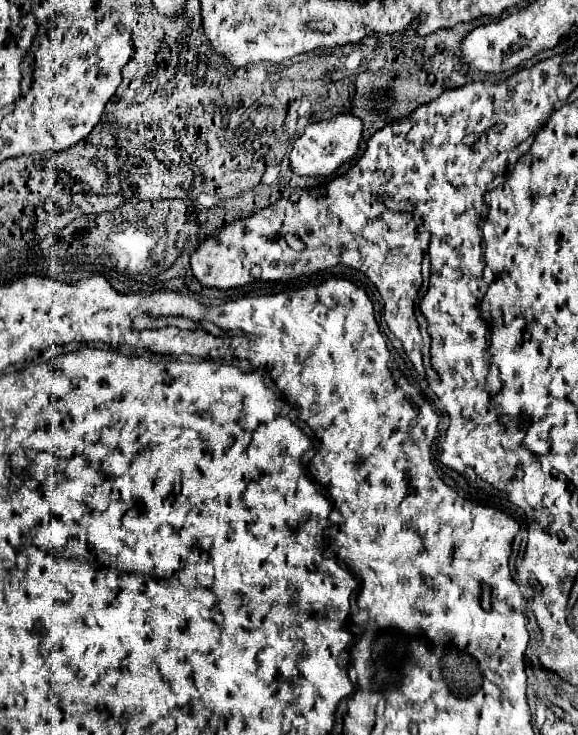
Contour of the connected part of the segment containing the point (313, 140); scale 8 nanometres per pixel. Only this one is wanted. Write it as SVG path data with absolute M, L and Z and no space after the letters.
M340 113L324 121L310 123L306 131L296 139L292 153L290 153L290 167L296 175L310 175L310 177L328 177L334 173L342 163L352 161L358 153L362 137L362 121L350 113Z

